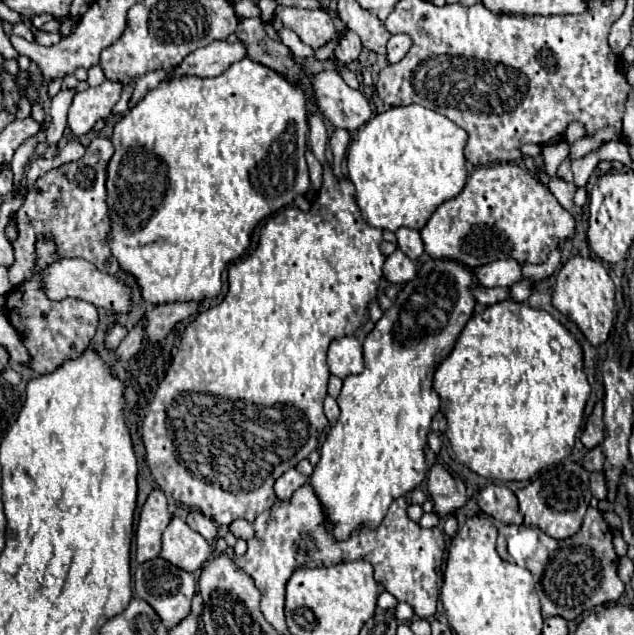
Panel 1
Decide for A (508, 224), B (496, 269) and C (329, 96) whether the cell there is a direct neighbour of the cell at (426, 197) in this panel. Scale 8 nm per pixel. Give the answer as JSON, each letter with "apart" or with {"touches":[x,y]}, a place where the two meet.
{"A":{"touches":[443,202]},"B":"apart","C":{"touches":[362,125]}}

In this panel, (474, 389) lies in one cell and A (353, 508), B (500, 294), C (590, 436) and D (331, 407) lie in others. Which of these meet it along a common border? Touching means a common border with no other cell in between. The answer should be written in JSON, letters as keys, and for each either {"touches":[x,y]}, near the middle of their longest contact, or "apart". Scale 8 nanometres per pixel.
{"A":{"touches":[441,361]},"B":{"touches":[497,302]},"C":{"touches":[581,426]},"D":"apart"}

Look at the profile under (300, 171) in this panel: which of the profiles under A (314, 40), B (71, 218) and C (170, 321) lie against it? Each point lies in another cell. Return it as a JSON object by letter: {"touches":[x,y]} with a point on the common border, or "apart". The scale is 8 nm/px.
{"A":"apart","B":{"touches":[107,204]},"C":{"touches":[177,301]}}

